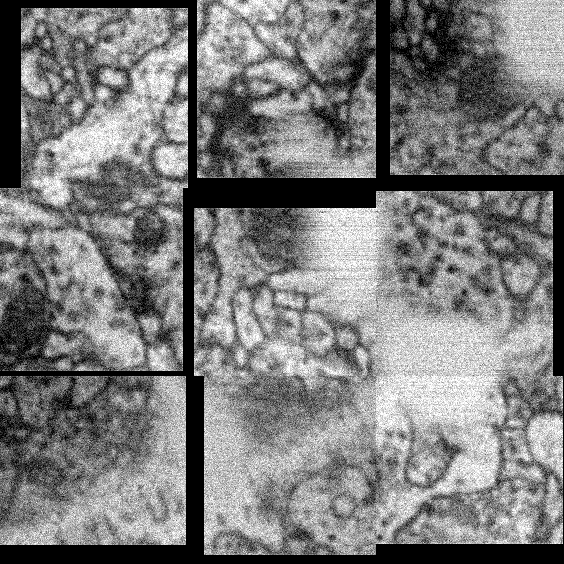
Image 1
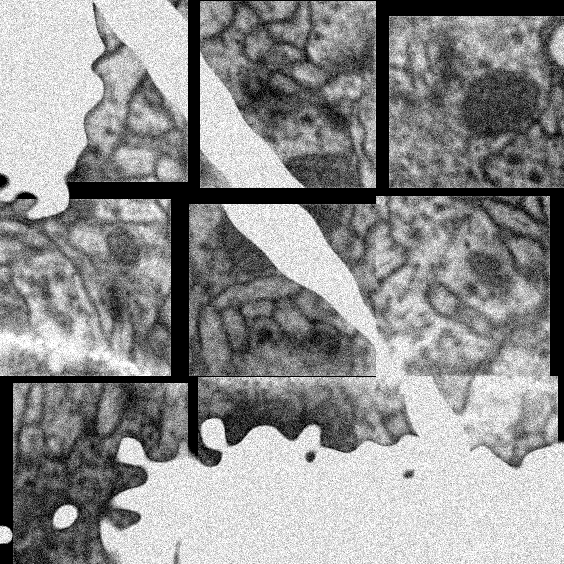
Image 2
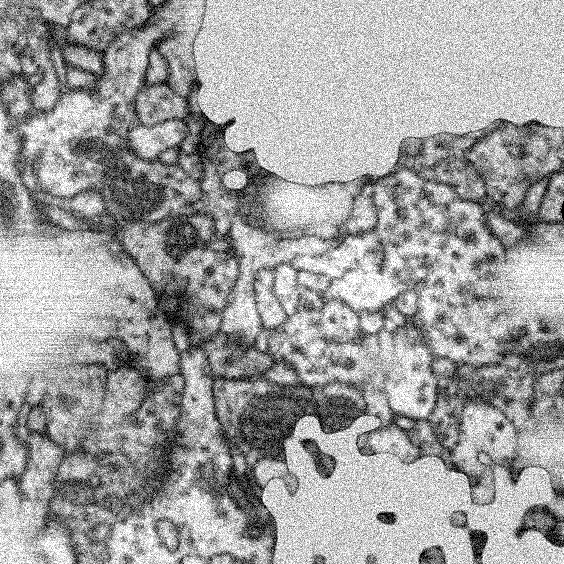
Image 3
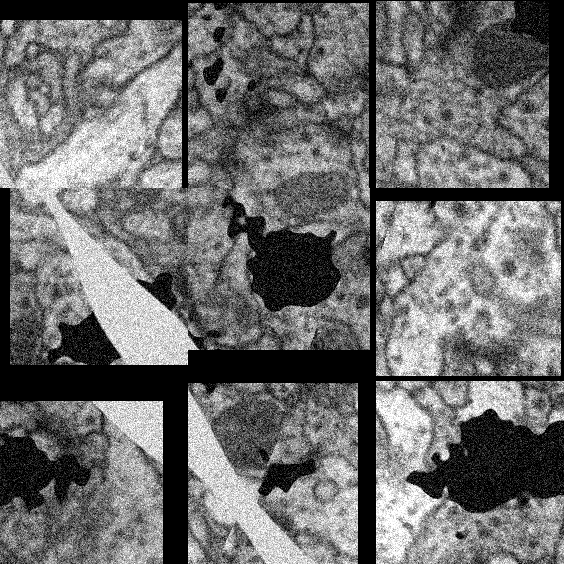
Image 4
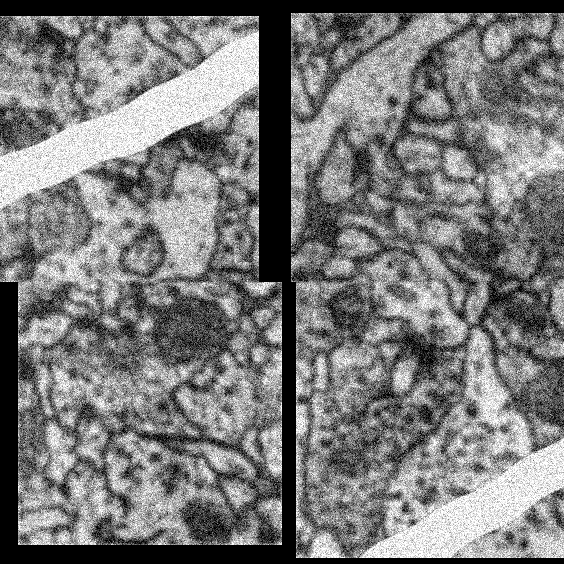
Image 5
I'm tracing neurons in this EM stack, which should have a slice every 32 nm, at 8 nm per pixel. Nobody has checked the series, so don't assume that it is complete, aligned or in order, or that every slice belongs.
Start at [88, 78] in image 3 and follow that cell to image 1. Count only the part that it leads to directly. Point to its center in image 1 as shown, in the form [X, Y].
[104, 94]

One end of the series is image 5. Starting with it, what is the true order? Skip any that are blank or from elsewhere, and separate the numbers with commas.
5, 2, 4, 1, 3

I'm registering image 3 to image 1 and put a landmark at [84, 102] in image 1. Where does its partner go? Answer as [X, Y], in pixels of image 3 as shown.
[55, 85]

